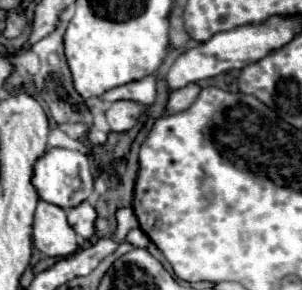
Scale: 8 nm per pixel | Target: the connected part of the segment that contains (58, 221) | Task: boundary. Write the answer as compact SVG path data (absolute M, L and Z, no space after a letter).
M47 201L37 203L31 243L45 257L67 257L77 251L77 235L67 227L67 215L61 207Z

